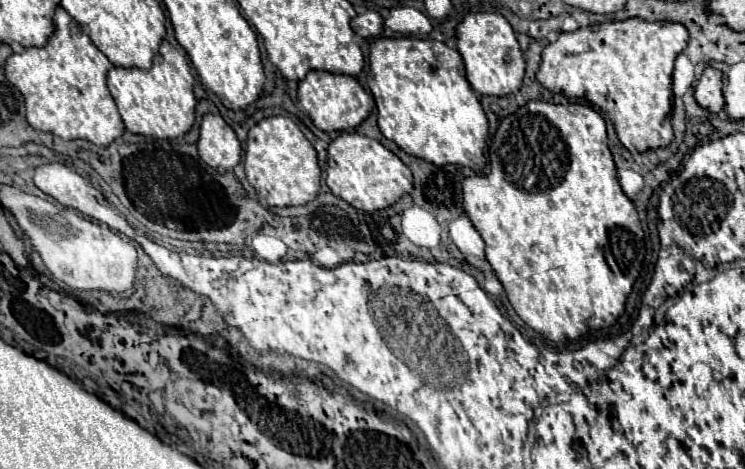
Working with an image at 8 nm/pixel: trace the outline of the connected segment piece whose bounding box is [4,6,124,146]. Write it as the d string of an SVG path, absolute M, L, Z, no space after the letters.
M56 8L54 34L46 46L24 48L20 54L10 54L4 68L8 82L24 96L26 120L32 128L64 140L84 138L96 146L108 146L122 136L124 122L106 86L106 74L112 62L94 46L64 8Z

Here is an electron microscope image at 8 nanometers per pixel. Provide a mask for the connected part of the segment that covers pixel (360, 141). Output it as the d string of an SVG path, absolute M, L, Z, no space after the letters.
M342 132L328 146L326 158L326 184L332 194L340 196L358 210L372 212L392 206L400 196L412 190L410 168L378 140L356 132Z

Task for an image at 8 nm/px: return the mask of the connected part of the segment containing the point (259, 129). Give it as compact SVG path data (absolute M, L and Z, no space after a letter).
M270 116L256 122L246 140L244 172L256 190L259 202L267 206L298 206L310 202L320 190L320 166L314 146L287 116Z

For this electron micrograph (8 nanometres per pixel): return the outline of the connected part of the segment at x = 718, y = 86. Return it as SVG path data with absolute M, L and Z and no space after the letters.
M708 66L702 74L702 78L696 84L696 102L706 108L708 112L720 112L724 106L722 98L722 72L718 68Z

